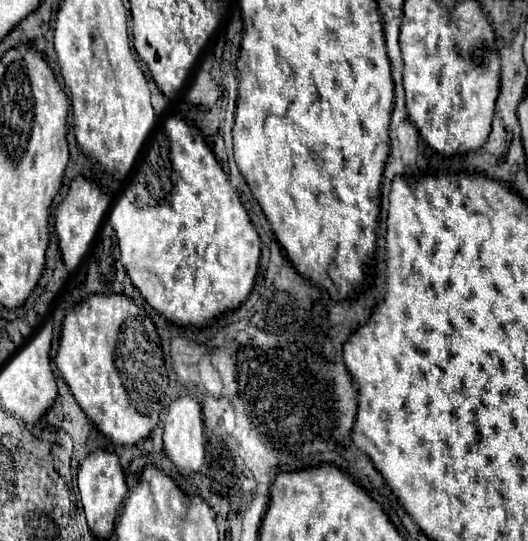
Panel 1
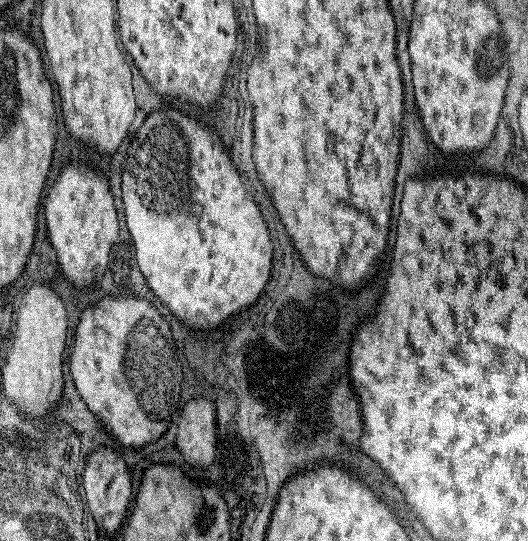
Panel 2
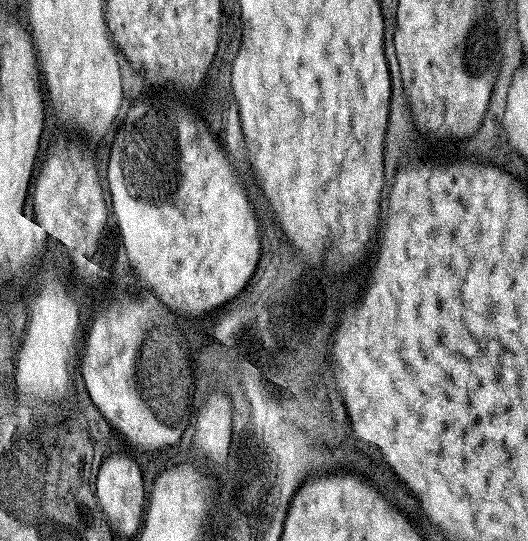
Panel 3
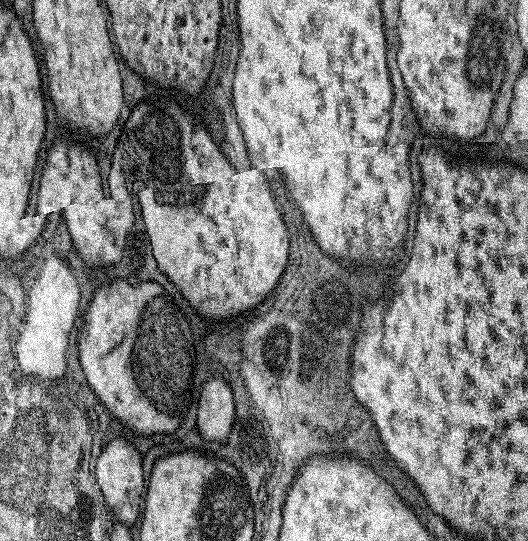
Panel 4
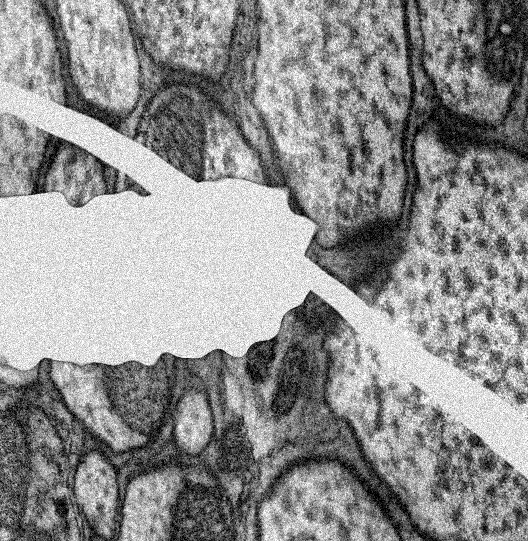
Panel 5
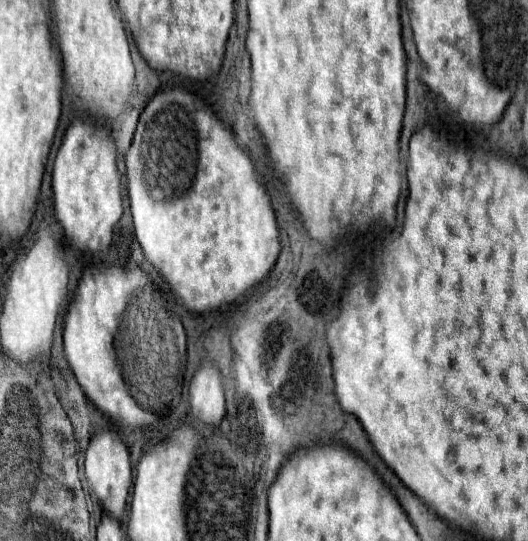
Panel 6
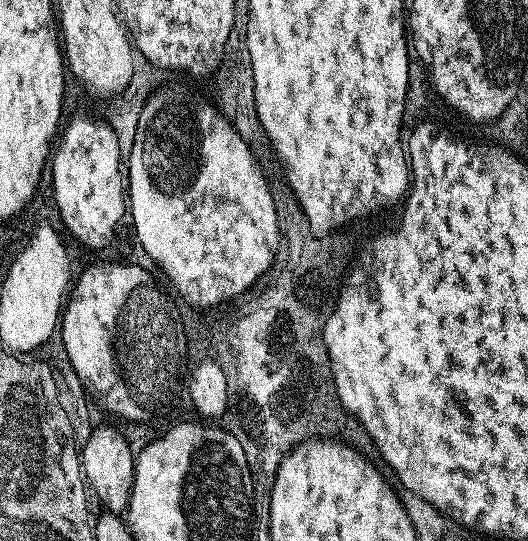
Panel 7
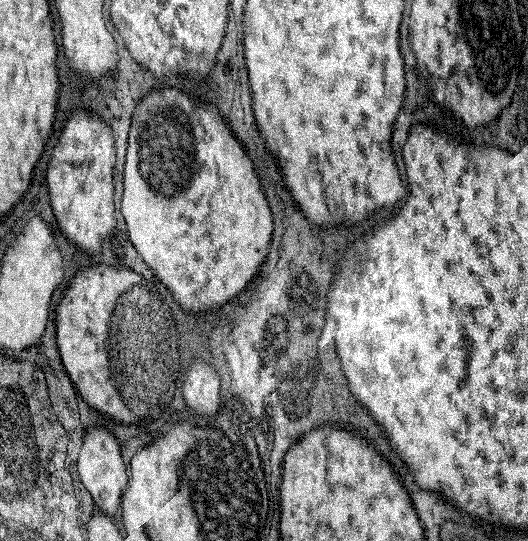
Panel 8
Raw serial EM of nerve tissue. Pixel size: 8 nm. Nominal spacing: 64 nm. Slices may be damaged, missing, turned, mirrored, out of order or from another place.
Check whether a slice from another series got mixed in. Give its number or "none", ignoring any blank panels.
none

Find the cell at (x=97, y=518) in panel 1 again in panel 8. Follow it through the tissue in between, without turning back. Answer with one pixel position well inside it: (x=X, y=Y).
(x=101, y=468)

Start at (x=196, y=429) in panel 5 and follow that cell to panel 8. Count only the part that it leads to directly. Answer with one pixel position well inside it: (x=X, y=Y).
(x=200, y=389)

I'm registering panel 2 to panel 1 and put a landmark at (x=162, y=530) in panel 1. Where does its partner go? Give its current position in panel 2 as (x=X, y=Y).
(x=169, y=534)

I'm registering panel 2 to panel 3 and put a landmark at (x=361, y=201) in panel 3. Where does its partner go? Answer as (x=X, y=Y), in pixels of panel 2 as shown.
(x=375, y=209)

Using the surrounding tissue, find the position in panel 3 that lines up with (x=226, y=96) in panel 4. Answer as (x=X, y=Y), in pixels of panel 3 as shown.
(x=225, y=87)

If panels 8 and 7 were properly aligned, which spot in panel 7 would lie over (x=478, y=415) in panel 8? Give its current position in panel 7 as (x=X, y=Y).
(x=470, y=422)

